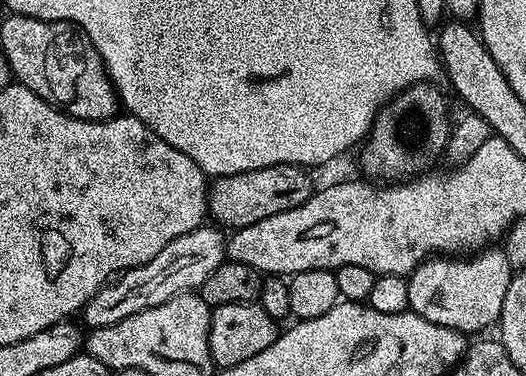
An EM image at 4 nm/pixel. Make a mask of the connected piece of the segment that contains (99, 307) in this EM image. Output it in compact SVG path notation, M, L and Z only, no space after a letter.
M201 226L174 238L174 242L162 246L150 262L121 272L111 282L103 284L83 306L83 327L91 330L114 326L114 322L122 322L122 318L130 318L130 314L138 314L138 310L153 308L183 292L199 290L202 282L206 282L206 278L210 278L226 259L225 233L219 227L208 227Z

